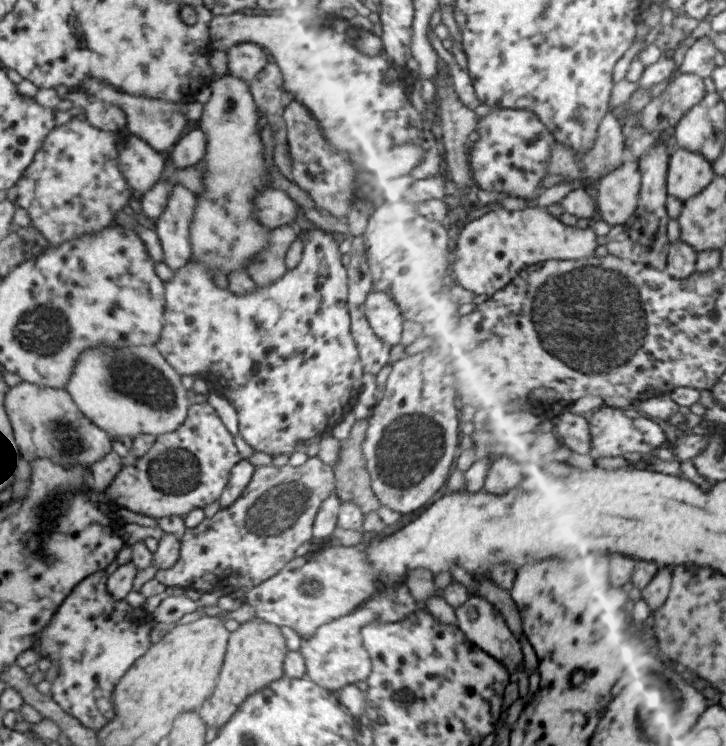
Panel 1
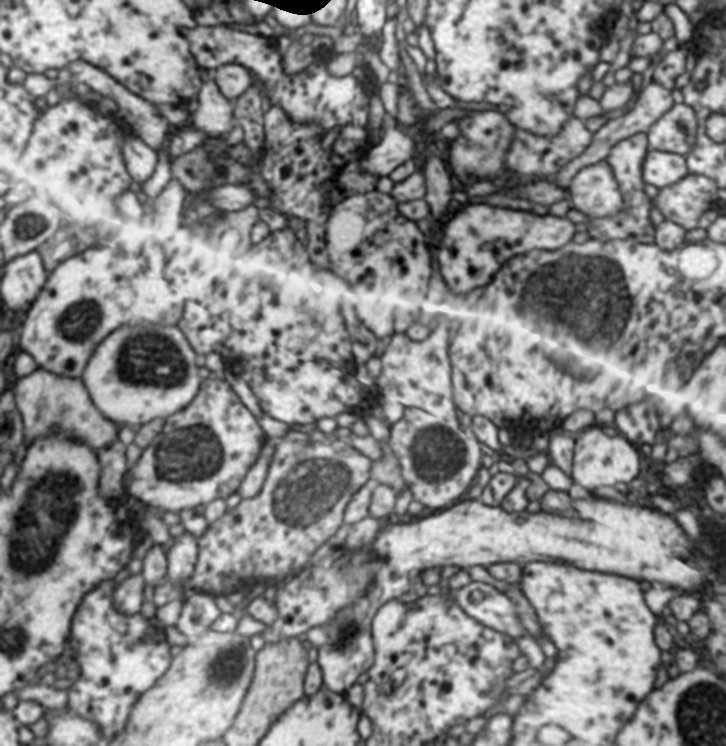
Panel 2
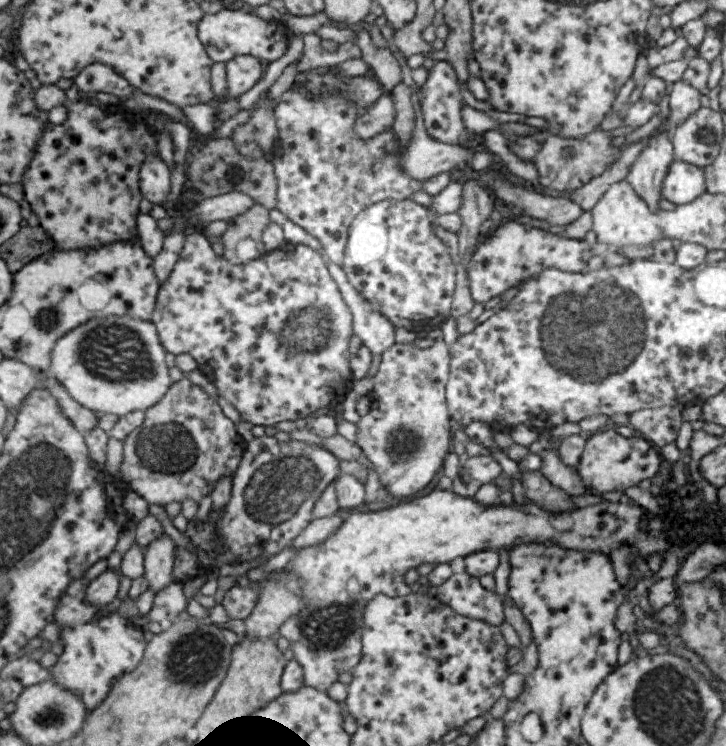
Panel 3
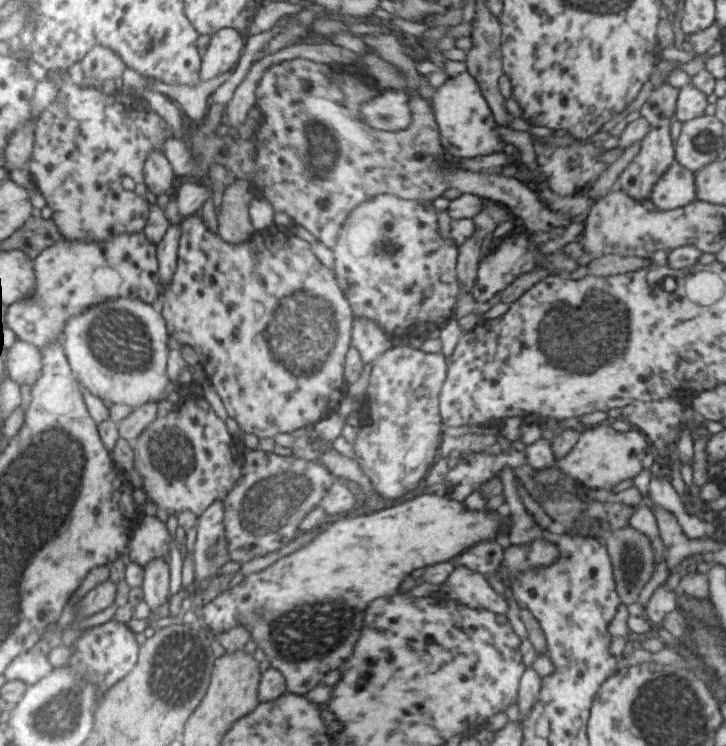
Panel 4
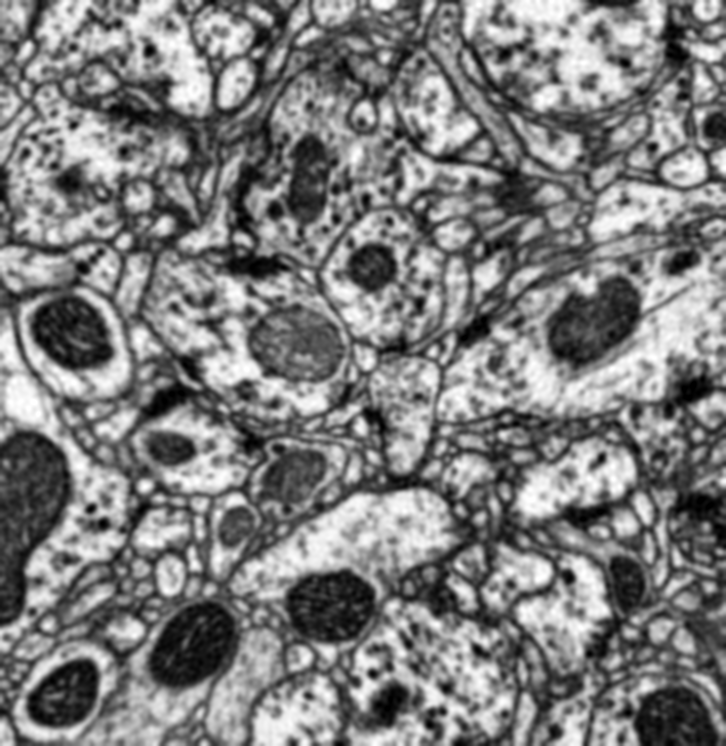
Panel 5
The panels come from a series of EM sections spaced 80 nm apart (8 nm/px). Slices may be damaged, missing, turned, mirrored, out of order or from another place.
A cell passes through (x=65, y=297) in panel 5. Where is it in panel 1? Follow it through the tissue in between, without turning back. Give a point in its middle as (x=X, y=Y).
(x=128, y=391)

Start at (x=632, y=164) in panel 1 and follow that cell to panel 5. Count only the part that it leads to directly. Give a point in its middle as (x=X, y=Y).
(x=628, y=206)

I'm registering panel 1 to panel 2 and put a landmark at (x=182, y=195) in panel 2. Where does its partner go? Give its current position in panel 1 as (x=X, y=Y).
(x=197, y=210)

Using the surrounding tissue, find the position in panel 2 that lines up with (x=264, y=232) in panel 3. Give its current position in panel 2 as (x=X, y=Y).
(x=248, y=224)

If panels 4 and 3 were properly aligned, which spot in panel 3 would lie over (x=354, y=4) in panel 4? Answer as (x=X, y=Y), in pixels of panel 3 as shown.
(x=356, y=16)

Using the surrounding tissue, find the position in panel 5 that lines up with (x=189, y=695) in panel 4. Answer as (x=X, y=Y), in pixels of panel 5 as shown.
(x=213, y=661)

